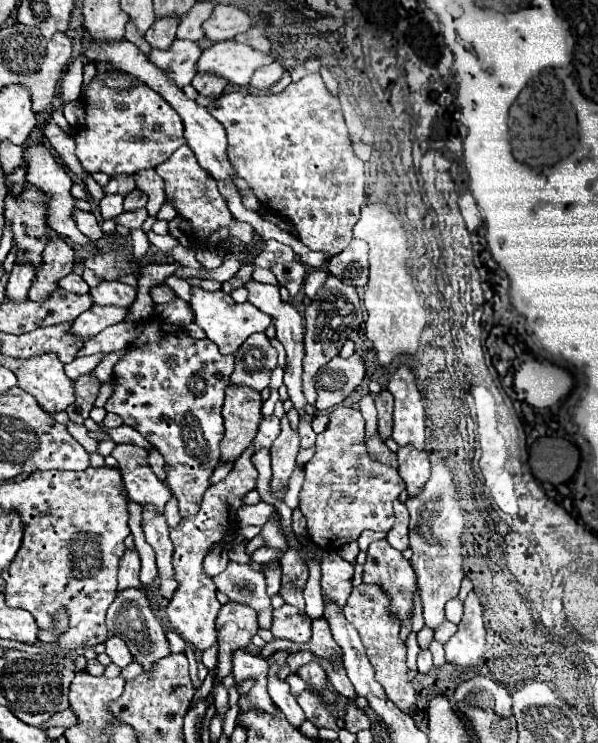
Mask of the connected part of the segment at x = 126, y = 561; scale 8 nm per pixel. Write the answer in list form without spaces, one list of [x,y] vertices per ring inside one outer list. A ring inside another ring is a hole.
[[[128,548],[120,560],[120,572],[118,572],[118,592],[126,588],[136,588],[140,586],[138,580],[140,574],[140,556],[136,548]]]

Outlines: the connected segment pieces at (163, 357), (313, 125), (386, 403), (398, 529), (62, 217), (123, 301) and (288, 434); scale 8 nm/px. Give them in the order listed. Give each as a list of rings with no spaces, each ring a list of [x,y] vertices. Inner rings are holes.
[[[152,318],[144,332],[128,346],[124,358],[114,368],[114,394],[106,402],[106,410],[118,414],[124,424],[138,430],[166,460],[168,488],[178,496],[180,514],[184,518],[198,514],[204,492],[210,488],[210,476],[220,464],[220,438],[224,436],[222,404],[224,390],[230,384],[234,370],[234,356],[220,354],[218,346],[204,338],[190,338],[182,328],[164,320]]]
[[[318,72],[308,74],[300,82],[286,86],[280,94],[228,92],[210,104],[208,112],[224,126],[228,136],[228,158],[232,158],[236,174],[248,182],[260,204],[292,222],[302,244],[314,252],[324,252],[326,262],[340,254],[352,240],[352,228],[366,202],[366,170],[364,162],[356,158],[352,150],[340,100],[328,92],[322,76]]]
[[[382,390],[376,398],[376,408],[378,408],[378,432],[382,440],[388,440],[392,434],[392,410],[394,410],[394,398],[388,390]]]
[[[396,500],[394,502],[394,512],[396,512],[396,522],[394,528],[388,532],[388,542],[390,546],[394,546],[396,550],[406,550],[408,548],[408,510],[404,506],[404,502]]]
[[[28,142],[26,144],[26,152],[24,152],[24,162],[26,162],[26,184],[30,184],[32,188],[36,188],[38,192],[44,192],[50,196],[50,200],[44,202],[46,206],[46,214],[48,214],[48,226],[52,230],[56,230],[60,236],[64,238],[70,238],[76,246],[88,246],[92,244],[74,224],[74,218],[72,218],[72,210],[76,210],[76,202],[74,202],[74,196],[70,194],[72,190],[72,178],[68,176],[68,172],[56,162],[56,158],[52,156],[50,148],[46,148],[44,144],[40,142]]]
[[[102,282],[98,288],[90,290],[94,304],[102,306],[132,306],[136,300],[136,290],[120,282]]]
[[[282,418],[282,432],[272,444],[272,480],[270,488],[276,498],[282,498],[286,492],[288,478],[296,468],[296,454],[300,450],[300,436],[290,426],[290,420]]]

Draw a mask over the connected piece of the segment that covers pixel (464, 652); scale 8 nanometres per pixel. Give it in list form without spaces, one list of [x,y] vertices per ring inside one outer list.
[[[474,592],[464,600],[464,616],[458,632],[444,644],[446,660],[458,666],[476,666],[484,656],[486,628],[482,622],[482,606]]]

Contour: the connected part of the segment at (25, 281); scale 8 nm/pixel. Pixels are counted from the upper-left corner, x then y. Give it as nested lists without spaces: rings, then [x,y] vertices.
[[[16,262],[14,264],[10,280],[6,284],[6,292],[8,292],[8,298],[12,302],[28,300],[28,288],[32,286],[34,274],[36,274],[36,270],[34,270],[34,266],[28,266],[28,262]]]

